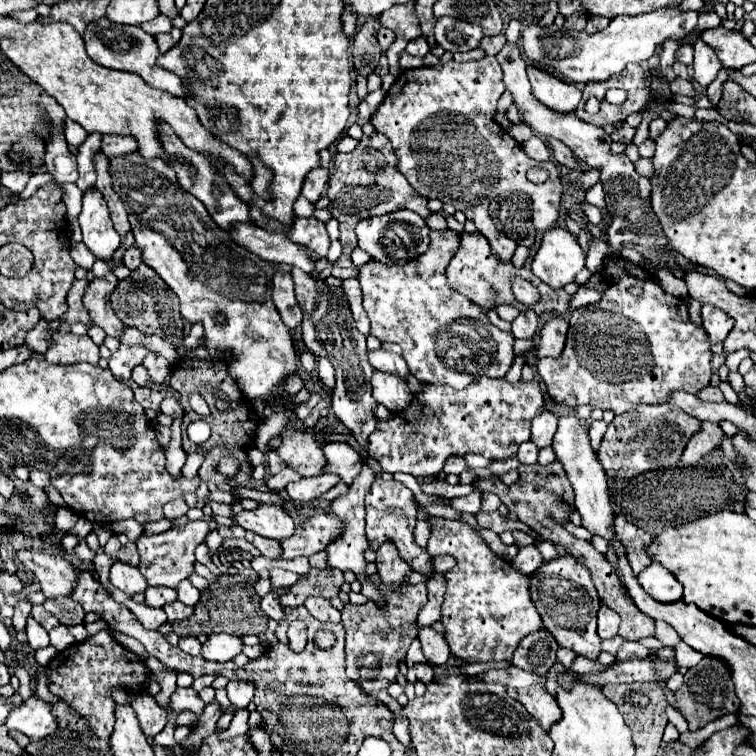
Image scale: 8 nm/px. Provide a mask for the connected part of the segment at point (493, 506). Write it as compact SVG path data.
M485 492L481 496L481 510L479 512L495 512L499 506L501 506L499 498L495 494L491 494L491 492Z

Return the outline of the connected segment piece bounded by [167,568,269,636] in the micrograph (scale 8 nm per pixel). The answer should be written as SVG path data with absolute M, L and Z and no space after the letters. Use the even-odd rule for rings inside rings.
M245 568L237 574L223 574L217 578L217 582L211 582L203 592L195 606L193 616L181 622L167 622L171 624L171 632L177 636L199 636L199 634L215 634L215 632L227 632L233 636L247 636L247 634L261 634L267 628L267 616L259 608L261 598L255 592L255 582L259 580L257 572L253 568Z

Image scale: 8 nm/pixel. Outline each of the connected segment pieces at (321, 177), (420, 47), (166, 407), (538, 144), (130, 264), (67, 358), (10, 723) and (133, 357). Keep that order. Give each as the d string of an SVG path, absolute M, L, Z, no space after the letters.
M315 168L315 170L311 170L307 174L307 180L303 184L303 192L301 194L311 204L315 204L321 198L321 192L323 192L323 188L327 184L327 176L329 176L329 168Z
M419 36L419 38L415 38L415 40L411 40L407 44L405 52L411 54L411 56L425 56L429 52L429 44L427 44L427 40L423 36Z
M165 398L165 400L161 402L161 412L163 412L163 414L169 414L173 420L185 416L185 410L183 410L183 406L179 404L177 398Z
M531 138L531 140L523 142L521 146L523 146L525 154L527 154L527 156L531 156L533 160L537 160L537 162L551 160L551 148L549 148L543 140L539 140L539 138Z
M131 246L127 248L125 256L123 256L123 264L129 268L129 270L135 270L139 264L141 264L141 252L137 246Z
M53 332L53 342L49 344L45 358L51 364L87 362L87 364L97 366L99 348L93 344L93 340L89 336L77 336L73 332L67 332L67 334Z
M31 696L21 706L13 708L5 726L9 730L23 732L31 742L39 742L57 730L55 716L51 714L47 702L37 696Z
M121 344L119 350L115 350L109 358L109 370L113 372L117 380L129 380L131 370L143 362L147 352L149 350L143 346L123 346Z

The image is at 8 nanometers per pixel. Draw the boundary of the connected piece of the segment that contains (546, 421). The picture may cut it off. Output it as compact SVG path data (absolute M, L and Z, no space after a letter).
M543 412L533 420L533 430L531 430L531 442L541 450L551 446L553 434L557 430L557 416L551 412Z

